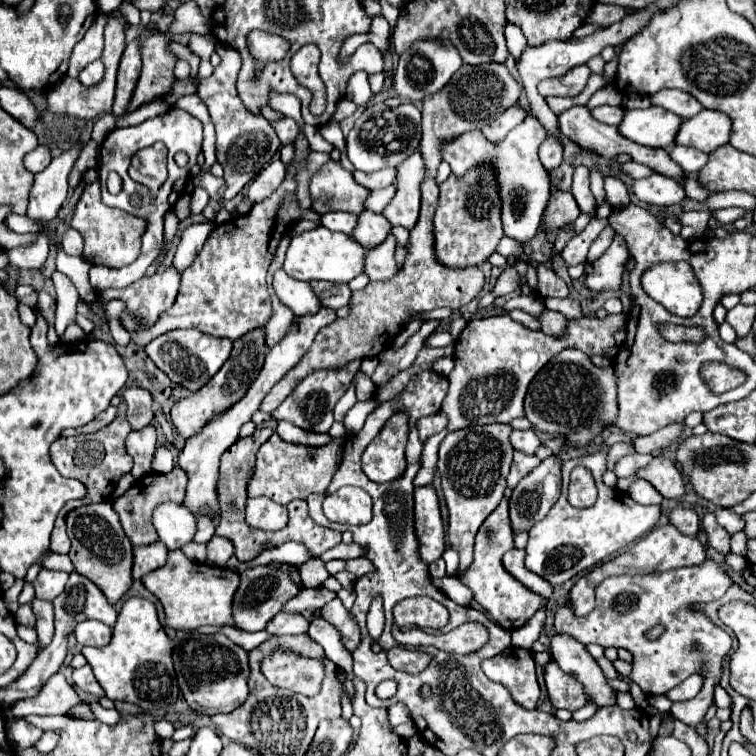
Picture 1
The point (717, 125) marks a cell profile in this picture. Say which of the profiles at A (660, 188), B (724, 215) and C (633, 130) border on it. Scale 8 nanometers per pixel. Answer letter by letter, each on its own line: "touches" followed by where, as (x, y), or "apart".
A: apart
B: apart
C: touches (677, 131)

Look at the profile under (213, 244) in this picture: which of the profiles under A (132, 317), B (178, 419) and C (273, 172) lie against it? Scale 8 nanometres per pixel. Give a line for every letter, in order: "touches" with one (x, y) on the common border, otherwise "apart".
A: touches (162, 312)
B: touches (248, 332)
C: touches (271, 193)

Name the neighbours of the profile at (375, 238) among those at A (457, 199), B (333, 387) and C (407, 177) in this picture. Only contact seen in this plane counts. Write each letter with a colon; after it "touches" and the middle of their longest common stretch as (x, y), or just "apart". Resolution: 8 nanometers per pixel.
A: apart
B: apart
C: touches (387, 219)

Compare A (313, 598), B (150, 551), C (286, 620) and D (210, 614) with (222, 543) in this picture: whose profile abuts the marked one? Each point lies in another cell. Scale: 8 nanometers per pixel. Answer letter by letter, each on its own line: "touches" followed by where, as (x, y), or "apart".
A: apart
B: apart
C: apart
D: touches (215, 565)

